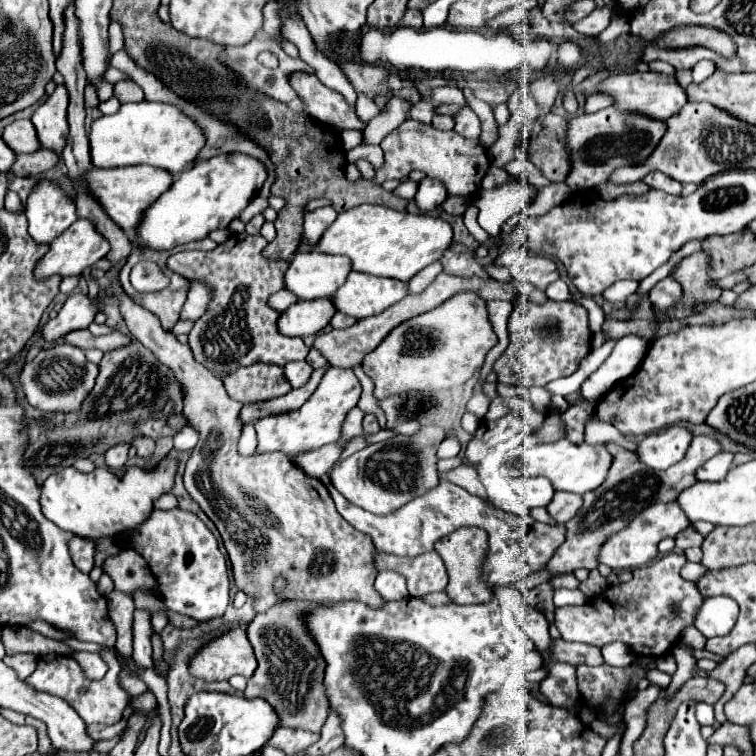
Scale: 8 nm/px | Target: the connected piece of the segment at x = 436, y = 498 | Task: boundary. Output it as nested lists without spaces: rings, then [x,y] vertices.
[[[439,483],[429,493],[407,501],[405,505],[401,505],[397,511],[389,515],[371,515],[347,503],[347,499],[333,485],[329,485],[327,489],[331,493],[331,499],[339,515],[361,533],[371,535],[375,547],[387,553],[415,557],[417,553],[431,551],[433,543],[439,537],[459,527],[475,525],[485,529],[489,533],[489,555],[483,567],[483,577],[491,585],[509,585],[511,581],[519,581],[535,571],[541,571],[551,559],[551,555],[555,553],[555,549],[565,541],[565,525],[545,525],[535,521],[533,517],[515,517],[513,513],[493,509],[479,497],[467,493],[465,489],[453,483]]]

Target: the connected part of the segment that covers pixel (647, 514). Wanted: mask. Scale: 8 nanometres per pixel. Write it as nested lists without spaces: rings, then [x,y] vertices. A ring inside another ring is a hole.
[[[675,501],[651,505],[651,509],[639,513],[639,517],[635,517],[627,529],[615,533],[615,537],[611,537],[611,541],[607,541],[607,545],[603,545],[603,549],[599,553],[599,563],[609,565],[613,571],[643,567],[657,557],[657,545],[659,545],[661,539],[675,537],[687,525],[689,525],[689,521]]]

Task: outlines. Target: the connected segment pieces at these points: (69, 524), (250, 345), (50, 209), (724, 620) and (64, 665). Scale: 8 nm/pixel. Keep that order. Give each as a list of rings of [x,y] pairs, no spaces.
[[[165,457],[151,469],[125,467],[121,475],[99,467],[91,473],[83,473],[73,467],[65,467],[45,479],[41,487],[43,515],[57,527],[73,531],[79,537],[115,537],[123,529],[133,529],[143,523],[157,497],[171,491],[175,485],[179,459]]]
[[[233,233],[229,239],[213,251],[181,251],[171,255],[167,265],[169,269],[177,271],[179,275],[187,279],[201,279],[207,281],[207,285],[213,287],[213,301],[207,309],[207,313],[195,321],[195,327],[189,333],[189,347],[193,349],[195,361],[205,365],[213,373],[233,373],[239,367],[247,367],[253,363],[273,363],[273,365],[285,365],[289,361],[305,359],[309,349],[299,337],[285,337],[277,333],[275,321],[279,313],[275,313],[271,307],[267,307],[269,295],[283,289],[283,273],[287,271],[289,261],[285,259],[269,259],[263,255],[263,249],[267,247],[267,239],[261,235],[249,235],[249,233]]]
[[[49,181],[39,183],[31,191],[25,205],[25,215],[29,221],[29,235],[39,245],[49,245],[71,223],[77,221],[75,205],[59,187]]]
[[[709,597],[699,609],[695,627],[709,639],[717,635],[727,635],[739,615],[739,605],[731,597]]]
[[[103,651],[103,661],[107,663],[109,671],[107,675],[101,679],[101,681],[91,681],[87,679],[79,665],[71,659],[71,657],[65,657],[65,655],[43,655],[39,657],[37,661],[37,669],[33,671],[31,677],[27,677],[27,685],[31,685],[35,691],[43,691],[43,693],[49,693],[49,695],[55,695],[55,697],[61,697],[65,699],[77,713],[79,717],[91,725],[91,723],[105,723],[105,725],[113,725],[117,723],[121,717],[123,717],[123,711],[129,703],[129,693],[125,693],[119,685],[117,685],[117,675],[121,671],[119,667],[119,661],[115,657],[113,651]]]

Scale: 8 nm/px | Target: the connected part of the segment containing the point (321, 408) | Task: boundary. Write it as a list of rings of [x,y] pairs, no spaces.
[[[329,367],[311,395],[311,399],[297,411],[285,413],[285,415],[275,415],[275,417],[265,417],[263,421],[255,423],[259,445],[257,453],[273,453],[279,451],[285,457],[297,457],[301,453],[311,453],[321,449],[323,445],[335,443],[335,445],[345,445],[343,439],[343,421],[347,413],[359,403],[361,397],[361,383],[355,377],[353,369],[343,369],[343,367]]]

